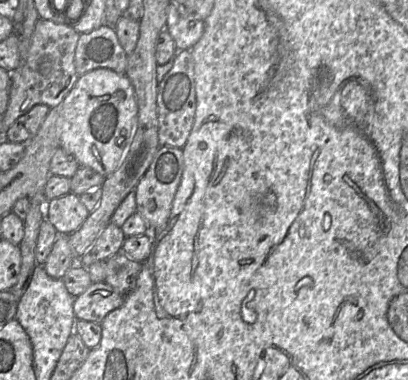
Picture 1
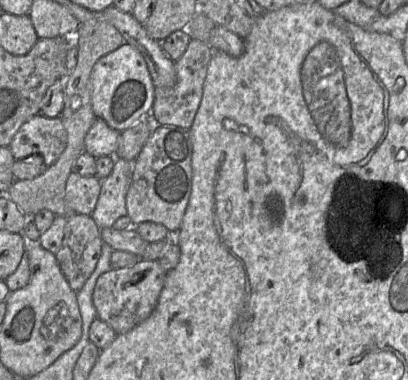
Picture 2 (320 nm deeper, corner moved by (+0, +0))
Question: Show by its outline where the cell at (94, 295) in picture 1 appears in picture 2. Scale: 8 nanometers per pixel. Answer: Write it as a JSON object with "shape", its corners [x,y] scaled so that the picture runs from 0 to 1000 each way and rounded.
{"shape":[[[341,682],[326,700],[272,708],[248,721],[228,766],[228,800],[238,834],[262,850],[287,879],[309,876],[355,839],[380,813],[400,761],[409,713],[387,684]]]}

